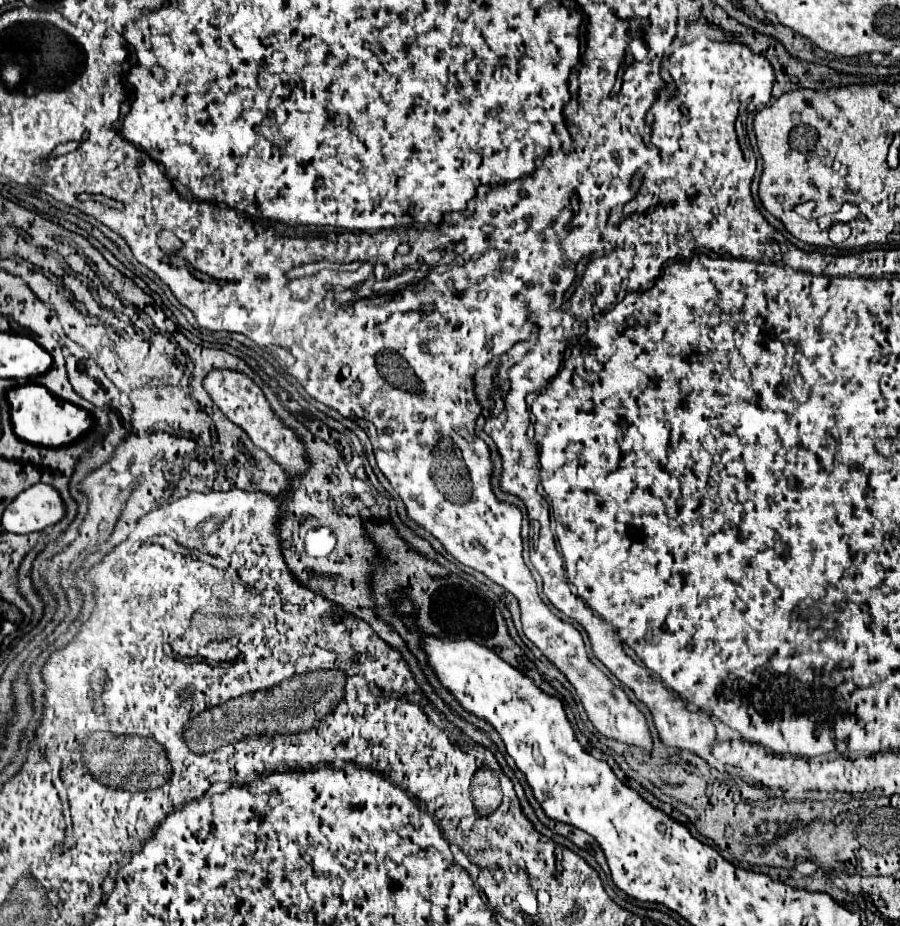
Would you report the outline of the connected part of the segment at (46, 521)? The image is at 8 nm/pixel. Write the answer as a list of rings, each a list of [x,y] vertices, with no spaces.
[[[34,484],[6,506],[2,526],[12,534],[30,534],[56,524],[62,516],[64,502],[56,488],[48,484]]]

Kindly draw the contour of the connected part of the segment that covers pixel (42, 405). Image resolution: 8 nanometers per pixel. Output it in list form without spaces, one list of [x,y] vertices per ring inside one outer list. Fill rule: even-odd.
[[[18,384],[6,392],[6,400],[10,404],[10,422],[16,436],[26,442],[34,442],[38,446],[50,446],[50,448],[58,448],[60,444],[66,446],[94,424],[92,416],[86,410],[56,398],[40,384],[22,384],[22,386]]]

